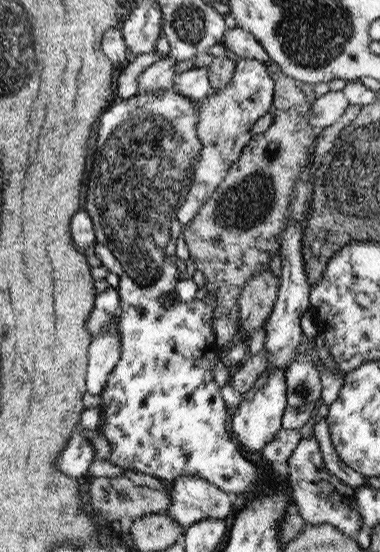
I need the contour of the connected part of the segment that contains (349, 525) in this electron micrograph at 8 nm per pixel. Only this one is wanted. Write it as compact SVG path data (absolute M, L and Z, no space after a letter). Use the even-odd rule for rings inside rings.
M315 434L299 442L291 457L287 459L287 472L293 488L292 500L297 507L297 513L309 524L330 524L346 532L347 536L356 536L362 527L362 518L357 508L356 490L344 483L323 483L327 470L325 467L319 468L319 466L324 466L324 463ZM341 490L343 490L343 498L341 498Z

